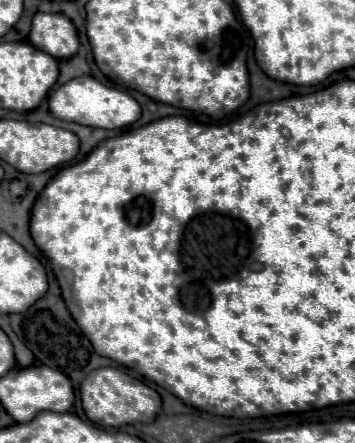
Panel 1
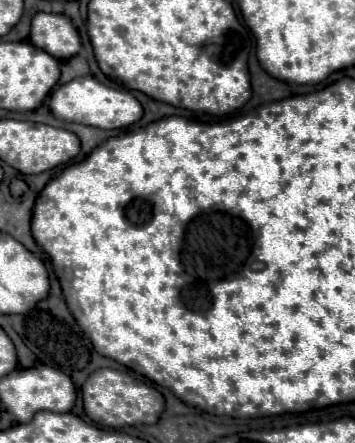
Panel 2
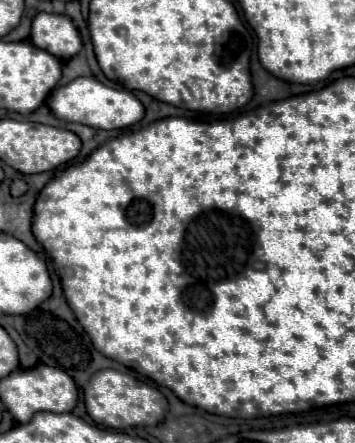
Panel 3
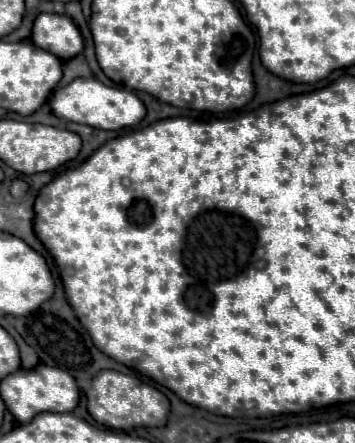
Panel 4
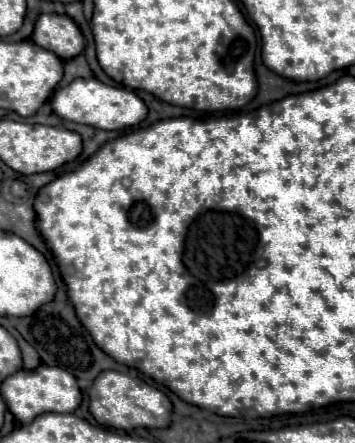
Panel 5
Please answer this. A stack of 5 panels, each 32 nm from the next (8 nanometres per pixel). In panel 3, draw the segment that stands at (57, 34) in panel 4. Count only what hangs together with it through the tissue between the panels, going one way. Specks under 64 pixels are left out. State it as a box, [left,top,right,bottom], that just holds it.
[32,12,82,60]

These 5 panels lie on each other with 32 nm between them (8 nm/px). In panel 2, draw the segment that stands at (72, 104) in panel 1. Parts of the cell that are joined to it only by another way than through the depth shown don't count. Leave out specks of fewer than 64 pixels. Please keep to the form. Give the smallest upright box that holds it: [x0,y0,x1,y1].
[50,76,144,130]

